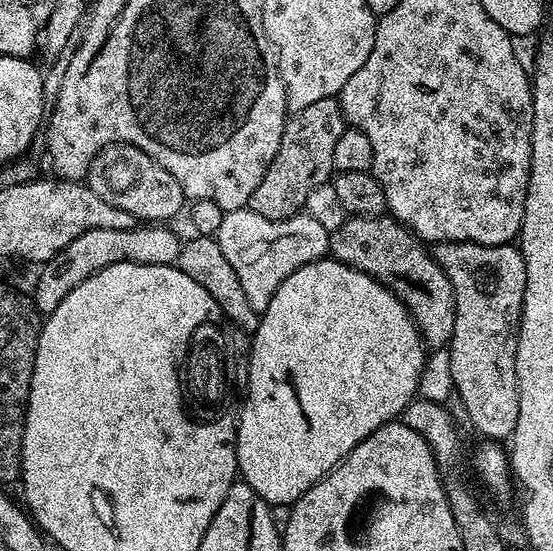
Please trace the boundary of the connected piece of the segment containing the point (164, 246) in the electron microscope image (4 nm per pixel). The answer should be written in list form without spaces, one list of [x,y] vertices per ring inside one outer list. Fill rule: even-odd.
[[[136,223],[124,231],[96,227],[96,231],[84,231],[80,239],[68,243],[64,251],[60,251],[52,259],[41,266],[42,274],[34,285],[32,300],[39,313],[49,315],[64,303],[64,295],[84,279],[104,271],[104,267],[112,267],[116,263],[140,263],[141,265],[173,265],[180,255],[183,238],[162,223]]]

